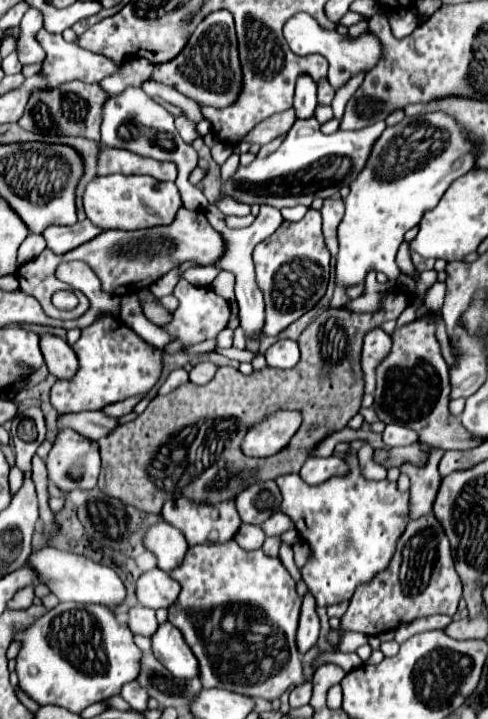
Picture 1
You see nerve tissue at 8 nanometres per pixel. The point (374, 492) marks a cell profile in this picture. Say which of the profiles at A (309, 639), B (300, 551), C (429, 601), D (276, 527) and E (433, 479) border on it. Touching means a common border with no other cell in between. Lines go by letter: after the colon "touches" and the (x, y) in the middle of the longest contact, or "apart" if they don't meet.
A: touches (314, 598)
B: touches (311, 552)
C: touches (388, 562)
D: touches (289, 516)
E: touches (407, 507)

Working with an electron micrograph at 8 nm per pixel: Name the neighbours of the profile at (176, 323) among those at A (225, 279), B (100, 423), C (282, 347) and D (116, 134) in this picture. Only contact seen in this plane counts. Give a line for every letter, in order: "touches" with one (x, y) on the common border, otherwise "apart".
A: touches (218, 294)
B: apart
C: apart
D: apart

